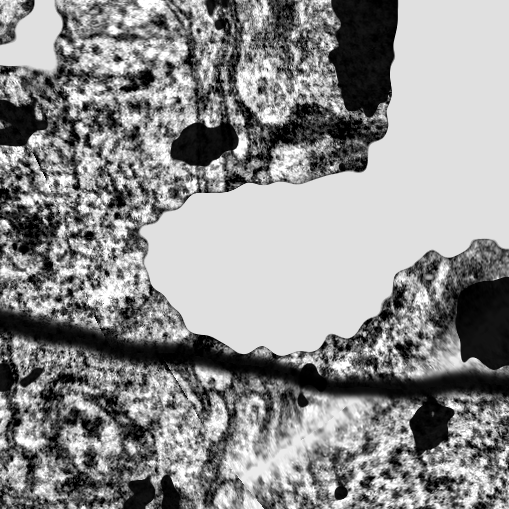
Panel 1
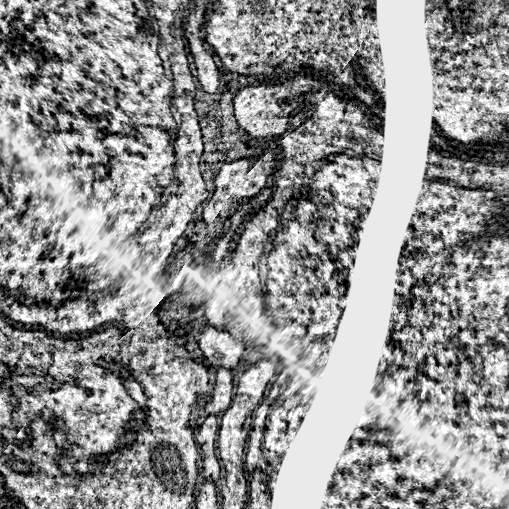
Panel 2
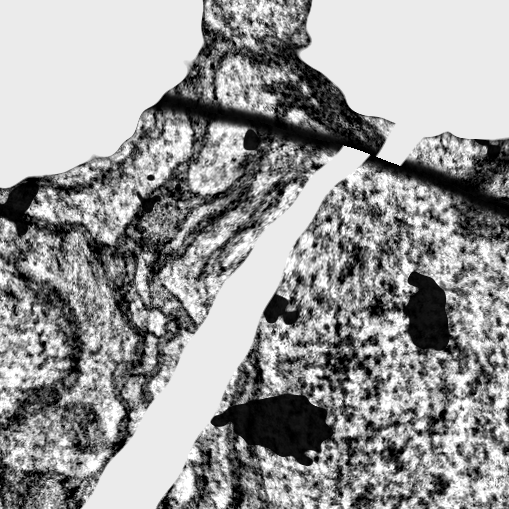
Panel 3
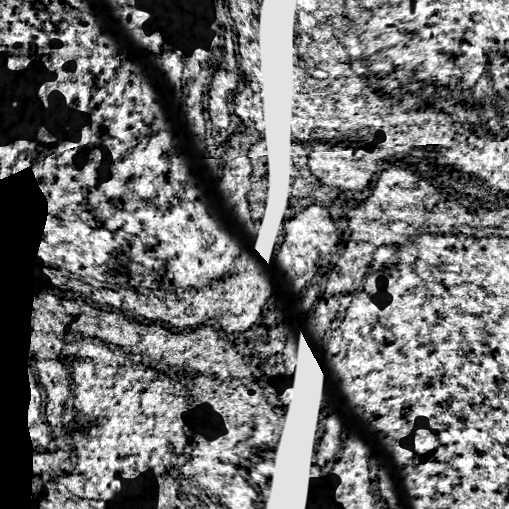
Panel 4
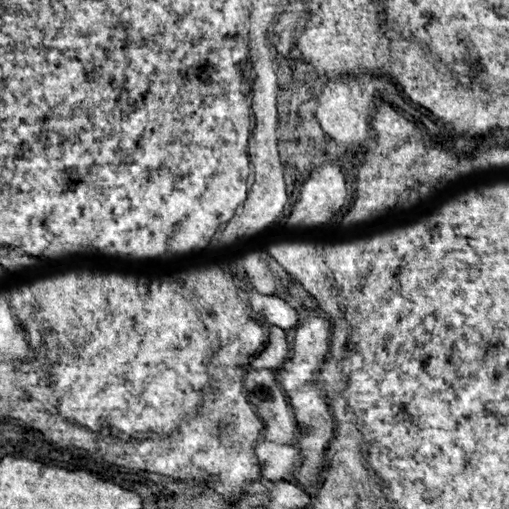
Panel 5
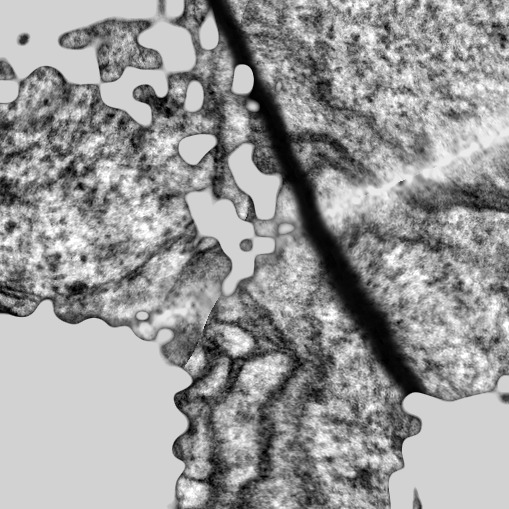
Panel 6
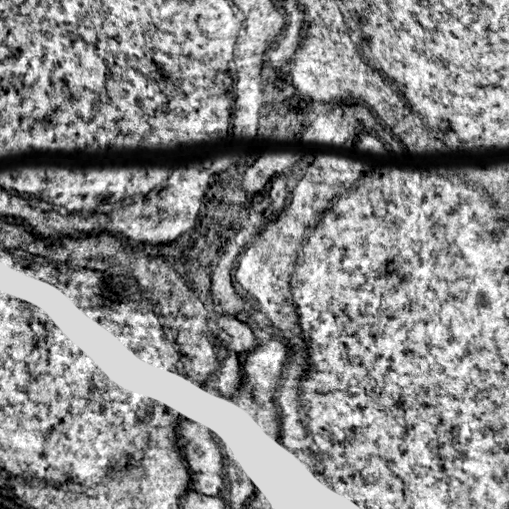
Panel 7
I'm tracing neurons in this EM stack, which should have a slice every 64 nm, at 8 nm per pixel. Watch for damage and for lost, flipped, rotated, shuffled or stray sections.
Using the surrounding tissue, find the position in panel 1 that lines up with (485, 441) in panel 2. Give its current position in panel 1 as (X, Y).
(499, 446)

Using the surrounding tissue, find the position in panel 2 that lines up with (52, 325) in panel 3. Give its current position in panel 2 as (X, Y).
(119, 381)

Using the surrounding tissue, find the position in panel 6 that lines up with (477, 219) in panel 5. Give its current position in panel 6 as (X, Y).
(413, 340)

